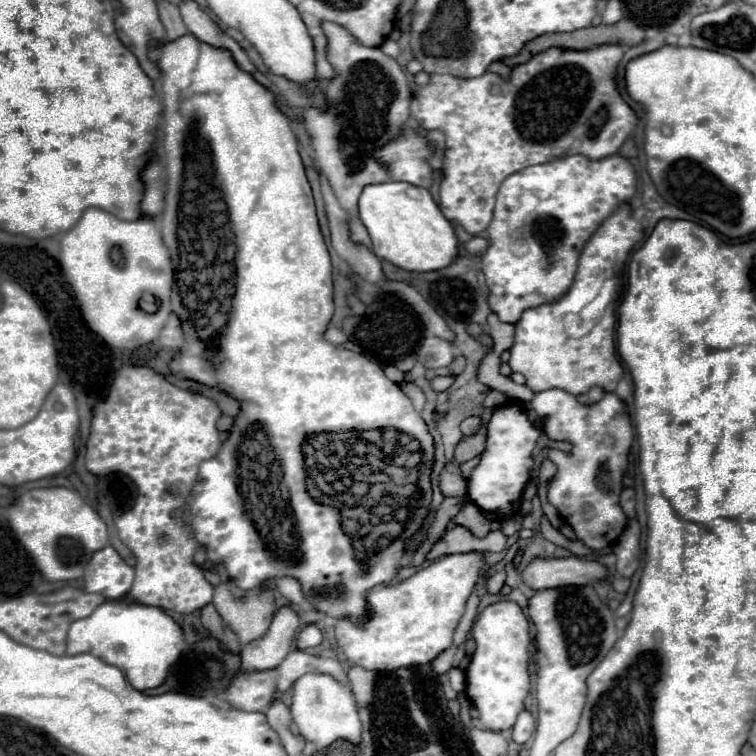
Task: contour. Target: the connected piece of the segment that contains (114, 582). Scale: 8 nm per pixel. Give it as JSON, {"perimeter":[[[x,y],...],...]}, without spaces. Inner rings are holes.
{"perimeter":[[[105,547],[91,557],[83,581],[89,593],[101,593],[105,599],[123,599],[133,583],[133,567],[113,547]]]}

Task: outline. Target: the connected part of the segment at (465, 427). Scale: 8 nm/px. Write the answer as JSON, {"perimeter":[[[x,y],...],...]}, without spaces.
{"perimeter":[[[467,417],[467,419],[461,423],[461,433],[463,433],[465,437],[469,437],[469,435],[475,435],[475,433],[479,431],[479,427],[481,427],[481,417]]]}

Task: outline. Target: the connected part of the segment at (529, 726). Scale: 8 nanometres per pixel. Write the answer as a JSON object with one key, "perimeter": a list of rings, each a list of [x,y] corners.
{"perimeter":[[[523,711],[519,715],[515,727],[513,727],[513,741],[519,743],[519,745],[523,745],[523,743],[529,741],[529,737],[533,735],[533,731],[535,731],[535,719],[533,719],[533,715],[529,711]]]}

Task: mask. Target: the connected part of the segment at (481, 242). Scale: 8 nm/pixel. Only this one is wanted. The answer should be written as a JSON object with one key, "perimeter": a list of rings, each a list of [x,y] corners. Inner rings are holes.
{"perimeter":[[[471,237],[463,247],[471,253],[471,255],[483,255],[487,251],[487,239],[485,237]]]}

